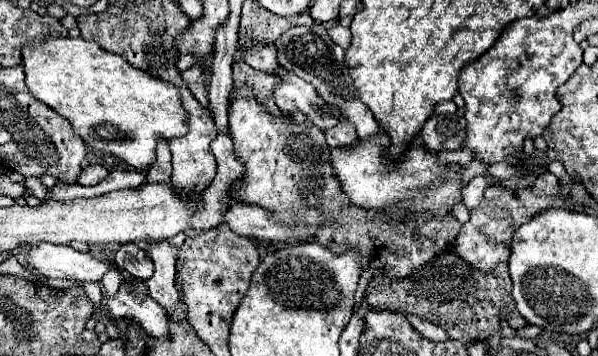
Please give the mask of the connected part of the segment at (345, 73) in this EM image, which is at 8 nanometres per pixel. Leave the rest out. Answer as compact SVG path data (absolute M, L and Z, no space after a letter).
M313 22L311 26L295 26L295 28L287 30L283 36L279 36L275 46L279 50L279 64L285 70L295 72L299 78L313 84L315 90L319 92L319 96L329 106L339 110L339 114L355 126L359 138L373 136L379 130L379 124L375 122L371 110L359 100L359 94L353 86L351 72L345 64L345 50L331 42L327 28L321 22Z

